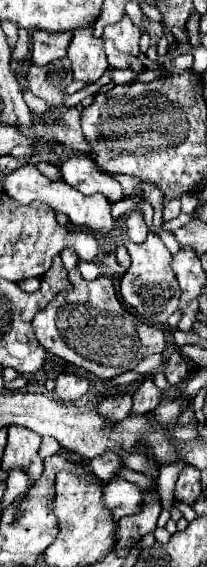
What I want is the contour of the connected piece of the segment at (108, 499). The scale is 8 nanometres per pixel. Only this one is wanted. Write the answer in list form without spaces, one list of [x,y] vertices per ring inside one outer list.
[[[112,479],[102,491],[102,503],[106,509],[110,509],[114,519],[120,521],[122,517],[140,511],[142,505],[140,487],[126,479]]]

